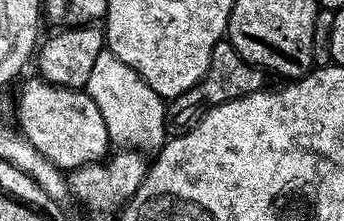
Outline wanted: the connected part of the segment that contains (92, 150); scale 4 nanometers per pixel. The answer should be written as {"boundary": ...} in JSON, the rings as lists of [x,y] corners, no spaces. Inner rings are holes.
{"boundary":[[[33,76],[20,90],[16,118],[20,121],[19,132],[30,144],[34,144],[34,148],[38,148],[41,156],[59,166],[61,171],[73,170],[87,162],[99,162],[109,153],[110,141],[106,122],[98,105],[84,90],[51,86],[43,78]]]}

